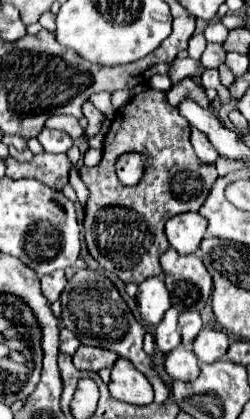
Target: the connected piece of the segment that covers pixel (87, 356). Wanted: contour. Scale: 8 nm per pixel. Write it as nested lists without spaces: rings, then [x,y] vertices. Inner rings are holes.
[[[79,346],[77,352],[73,354],[73,364],[85,372],[99,372],[101,368],[111,368],[117,358],[119,356],[113,354],[111,350],[93,348],[93,346]]]

